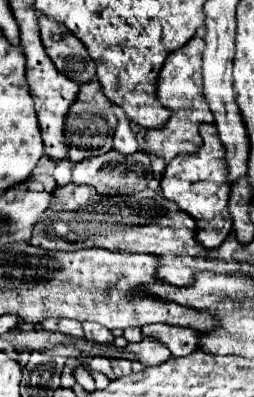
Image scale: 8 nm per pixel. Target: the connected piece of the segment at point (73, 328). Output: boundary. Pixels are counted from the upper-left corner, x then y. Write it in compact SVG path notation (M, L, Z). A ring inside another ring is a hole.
M45 319L41 323L41 327L47 329L47 331L59 331L59 333L65 333L65 335L71 335L71 337L77 337L77 339L83 337L81 323L73 321L73 319Z

